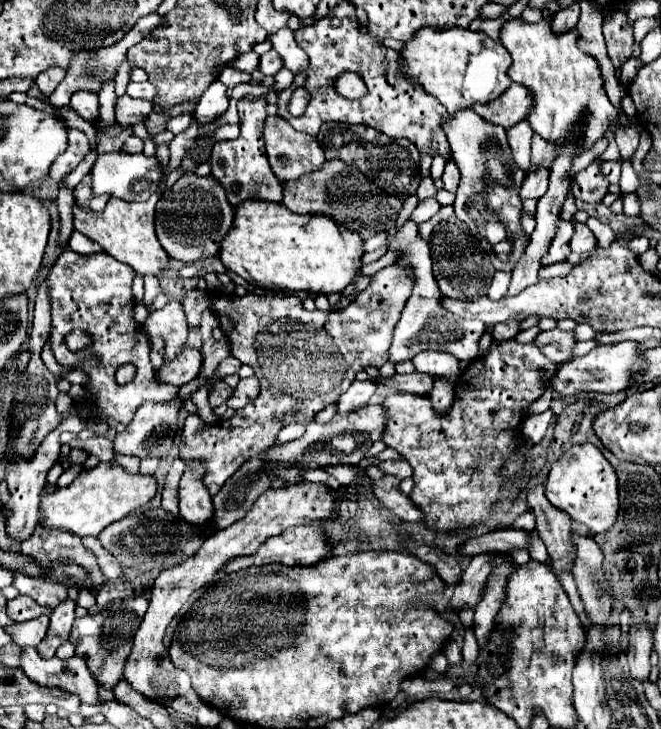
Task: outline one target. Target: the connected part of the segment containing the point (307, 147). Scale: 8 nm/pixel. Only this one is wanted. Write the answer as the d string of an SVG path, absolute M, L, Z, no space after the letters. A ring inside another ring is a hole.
M279 115L265 119L265 149L267 149L267 159L269 159L269 165L271 165L271 171L275 173L275 177L281 183L295 181L295 179L307 175L307 173L313 173L313 171L321 169L323 163L325 163L325 155L323 155L323 151L317 143L317 139L307 135L307 133L295 131Z

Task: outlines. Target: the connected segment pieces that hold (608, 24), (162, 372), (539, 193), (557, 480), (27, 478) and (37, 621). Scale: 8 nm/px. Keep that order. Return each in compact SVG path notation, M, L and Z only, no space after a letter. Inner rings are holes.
M621 9L613 11L613 19L605 21L603 35L607 41L607 51L615 67L619 69L627 57L633 53L633 27L627 23L627 15Z
M183 349L179 353L179 357L175 357L171 363L163 365L157 371L157 375L165 383L171 383L171 385L181 387L181 385L193 381L199 375L201 365L203 365L201 351L197 351L197 349Z
M539 169L537 173L529 173L527 179L523 181L521 189L519 189L519 197L521 201L525 199L541 199L547 191L547 169Z
M575 445L565 451L553 465L545 483L545 495L557 509L565 511L573 521L583 523L591 533L605 533L613 527L619 511L617 475L603 453L591 445Z
M77 415L68 416L56 428L51 431L51 435L47 435L47 439L39 445L39 451L33 455L33 459L15 459L15 463L11 463L11 467L7 469L7 487L9 487L9 501L3 505L5 513L7 513L7 535L13 537L15 541L25 541L33 535L35 527L37 527L37 519L39 519L39 499L41 499L41 491L45 487L47 481L47 471L53 467L53 463L59 457L59 437L64 431L78 431L81 432L87 427L87 423L81 420Z
M42 615L23 623L13 623L7 627L7 631L13 637L13 643L21 647L37 647L47 633L49 621L48 616Z

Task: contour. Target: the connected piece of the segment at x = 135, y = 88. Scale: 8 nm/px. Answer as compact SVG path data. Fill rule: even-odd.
M145 81L145 83L129 83L125 93L129 97L133 97L133 99L153 99L155 97L155 87L151 87L149 81Z

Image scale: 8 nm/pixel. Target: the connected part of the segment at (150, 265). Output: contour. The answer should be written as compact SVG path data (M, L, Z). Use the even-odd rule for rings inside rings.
M157 195L143 203L123 203L121 199L109 199L105 211L99 215L87 215L87 211L75 211L73 207L73 223L75 229L95 243L103 247L105 253L113 255L117 261L129 265L137 275L153 275L159 277L169 267L169 255L161 247L155 235L155 203Z

